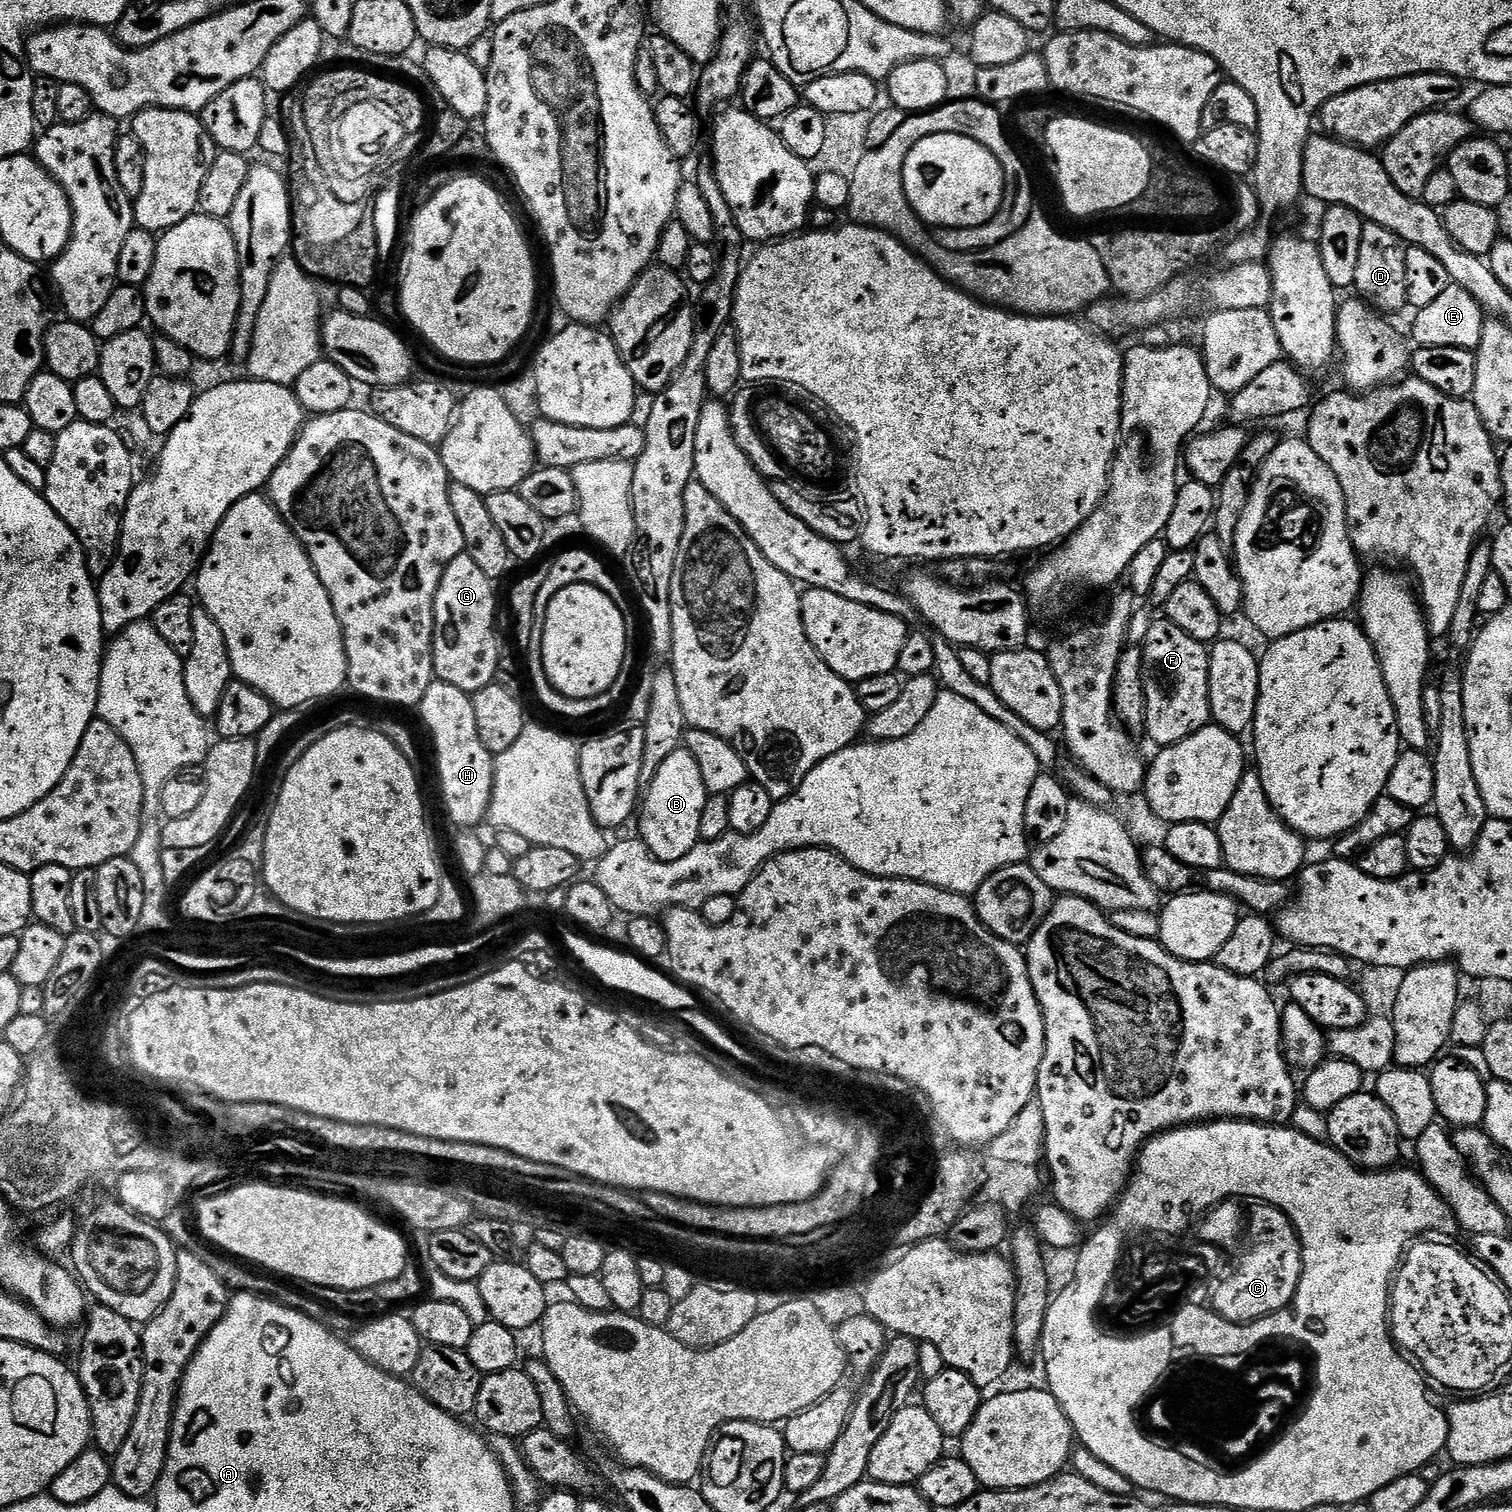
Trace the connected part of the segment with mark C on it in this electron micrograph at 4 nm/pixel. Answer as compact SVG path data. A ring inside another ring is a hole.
M1258 1204L1253 1208L1255 1209L1253 1212L1249 1213L1248 1225L1246 1228L1247 1237L1249 1235L1252 1238L1252 1244L1243 1254L1240 1264L1235 1268L1235 1270L1233 1268L1233 1270L1227 1275L1228 1284L1218 1292L1218 1300L1216 1300L1218 1308L1220 1308L1226 1316L1230 1316L1230 1318L1238 1318L1238 1320L1240 1320L1240 1318L1252 1318L1252 1316L1256 1316L1256 1314L1262 1314L1262 1312L1266 1312L1266 1310L1274 1310L1274 1308L1279 1311L1287 1309L1291 1305L1293 1298L1296 1296L1297 1286L1300 1285L1301 1271L1304 1268L1304 1254L1301 1250L1300 1236L1297 1234L1296 1228L1290 1222L1288 1216L1272 1205Z

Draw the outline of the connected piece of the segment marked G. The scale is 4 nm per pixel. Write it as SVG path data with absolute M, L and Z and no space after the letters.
M467 554L454 558L454 562L450 562L444 568L442 574L442 582L438 586L438 594L434 598L434 634L432 635L432 661L434 662L435 679L446 682L450 686L458 686L458 690L466 693L477 692L482 690L482 686L490 686L497 679L496 671L500 668L500 636L496 633L496 592L494 582L490 578L486 578L486 574L482 574L482 569L474 562L474 558L470 558Z

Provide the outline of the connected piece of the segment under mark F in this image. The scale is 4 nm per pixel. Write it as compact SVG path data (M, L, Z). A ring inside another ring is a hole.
M1159 618L1148 628L1142 641L1142 662L1144 663L1144 722L1143 731L1148 731L1156 746L1177 744L1190 734L1209 727L1212 719L1210 698L1208 697L1208 653L1209 649L1202 642L1190 638L1186 630L1178 630L1174 622Z

